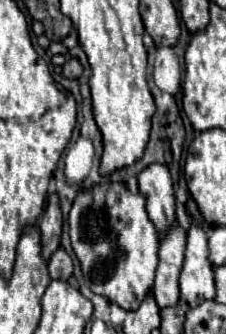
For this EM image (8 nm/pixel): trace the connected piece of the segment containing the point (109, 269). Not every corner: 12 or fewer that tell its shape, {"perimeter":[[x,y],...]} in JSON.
{"perimeter":[[125,184],[81,190],[71,246],[95,294],[137,310],[159,234]]}

